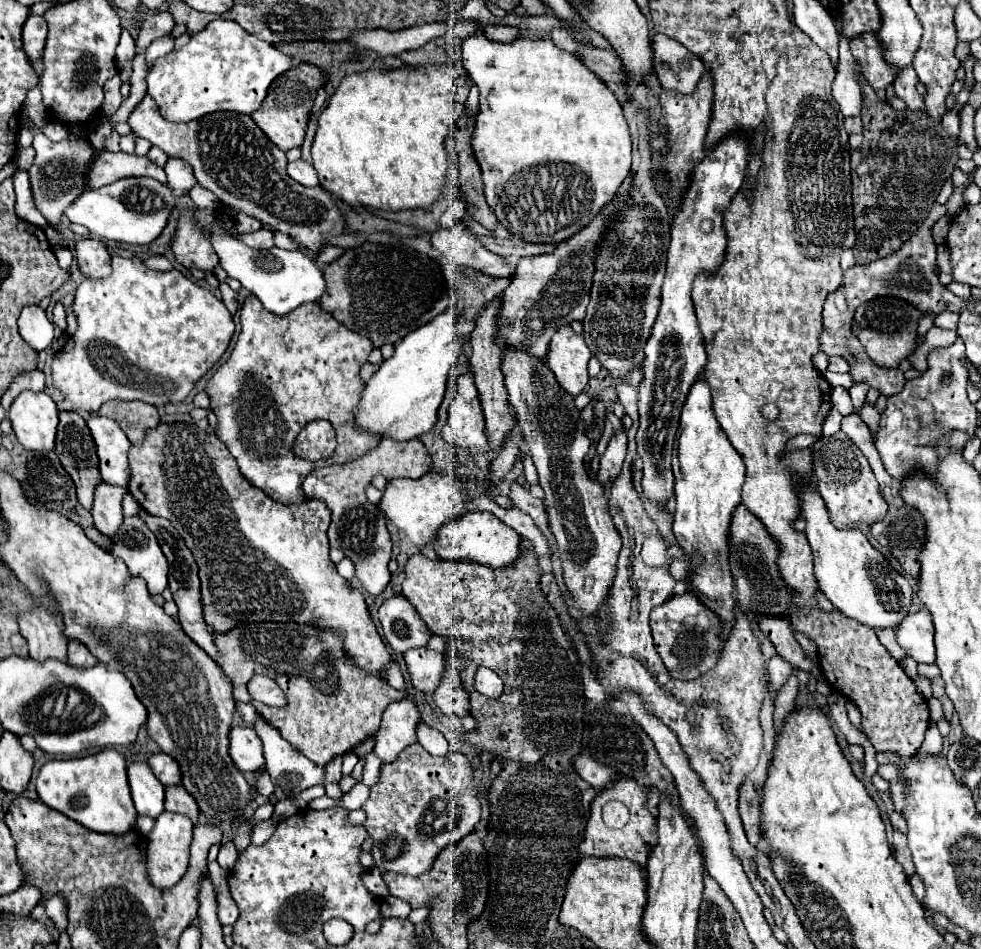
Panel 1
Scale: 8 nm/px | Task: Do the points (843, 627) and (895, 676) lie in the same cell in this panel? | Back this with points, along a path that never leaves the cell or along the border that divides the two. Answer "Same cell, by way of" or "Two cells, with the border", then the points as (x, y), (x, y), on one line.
Same cell, by way of (882, 671)

